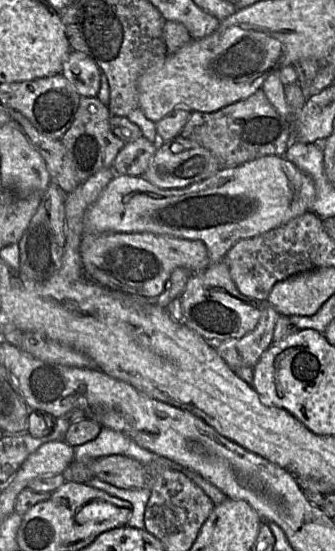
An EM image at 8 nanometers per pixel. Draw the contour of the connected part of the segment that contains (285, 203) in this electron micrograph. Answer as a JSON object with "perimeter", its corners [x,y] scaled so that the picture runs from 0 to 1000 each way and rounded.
{"perimeter":[[[827,281],[785,283],[710,301],[663,303],[639,318],[546,341],[481,343],[424,319],[385,319],[352,316],[325,330],[325,334],[310,341],[310,345],[301,348],[287,365],[278,367],[260,379],[251,401],[251,423],[269,421],[278,425],[301,425],[322,421],[349,423],[442,421],[472,426],[501,426],[540,434],[603,437],[618,450],[627,483],[642,479],[654,472],[663,472],[678,456],[713,436],[755,430],[785,421],[794,421],[824,410],[833,410],[875,396],[884,396],[907,388],[916,383],[928,383],[928,374],[940,363],[940,354],[943,343],[934,325],[919,316],[899,310],[881,298],[875,298],[848,283]]]}

